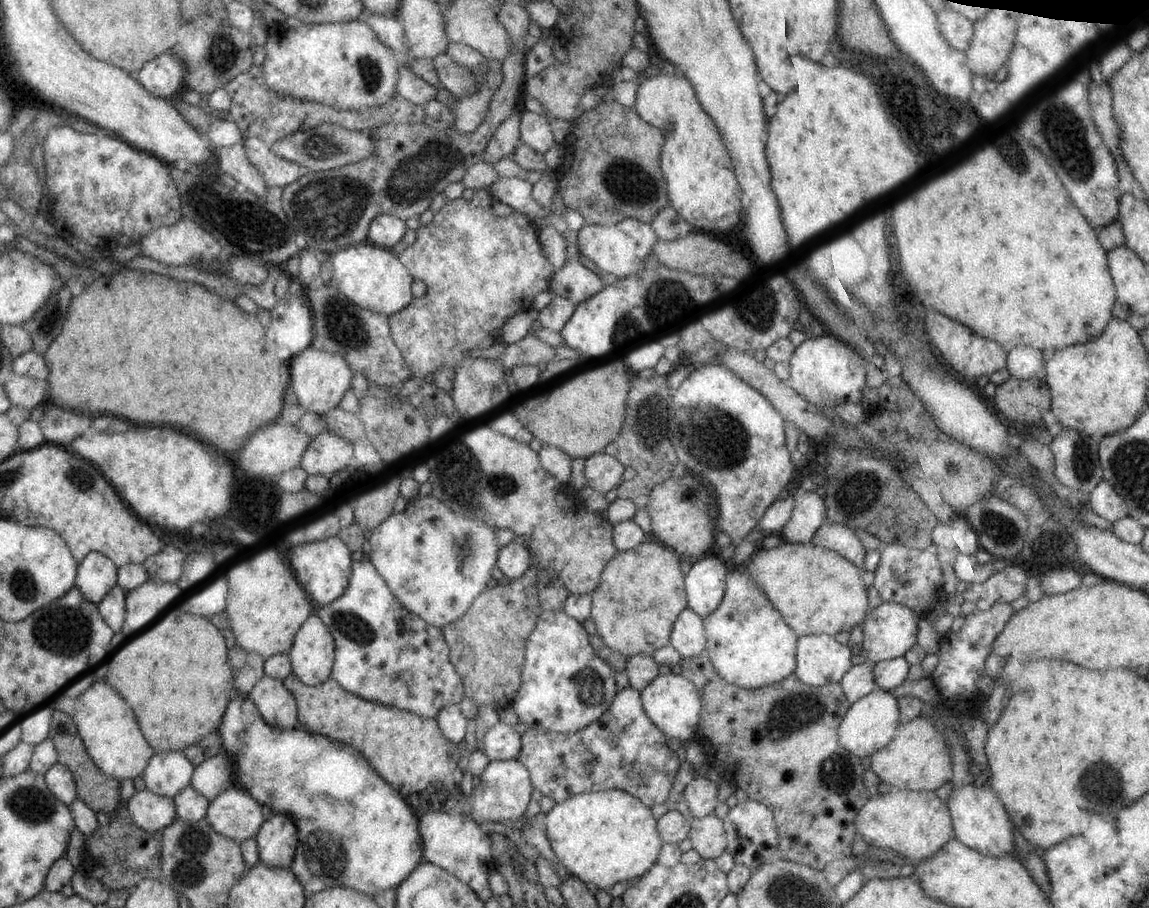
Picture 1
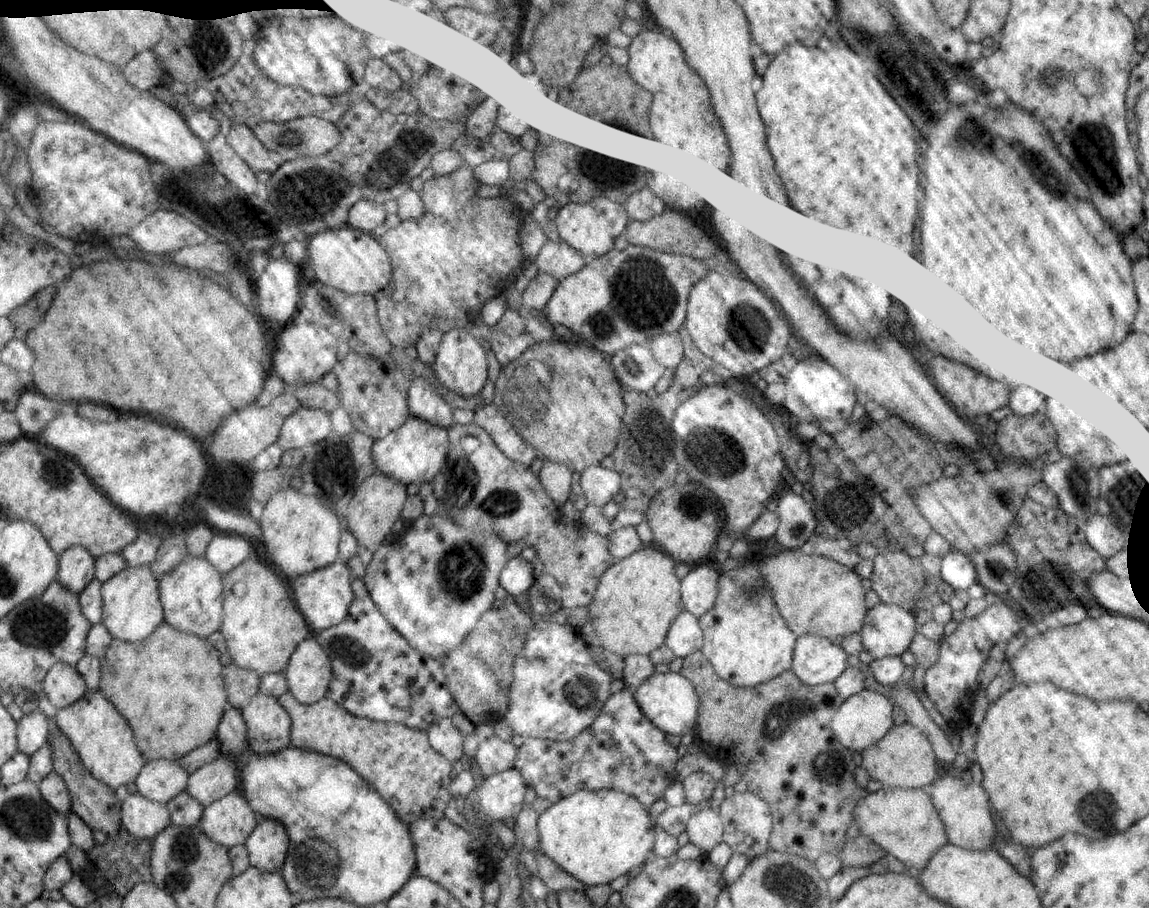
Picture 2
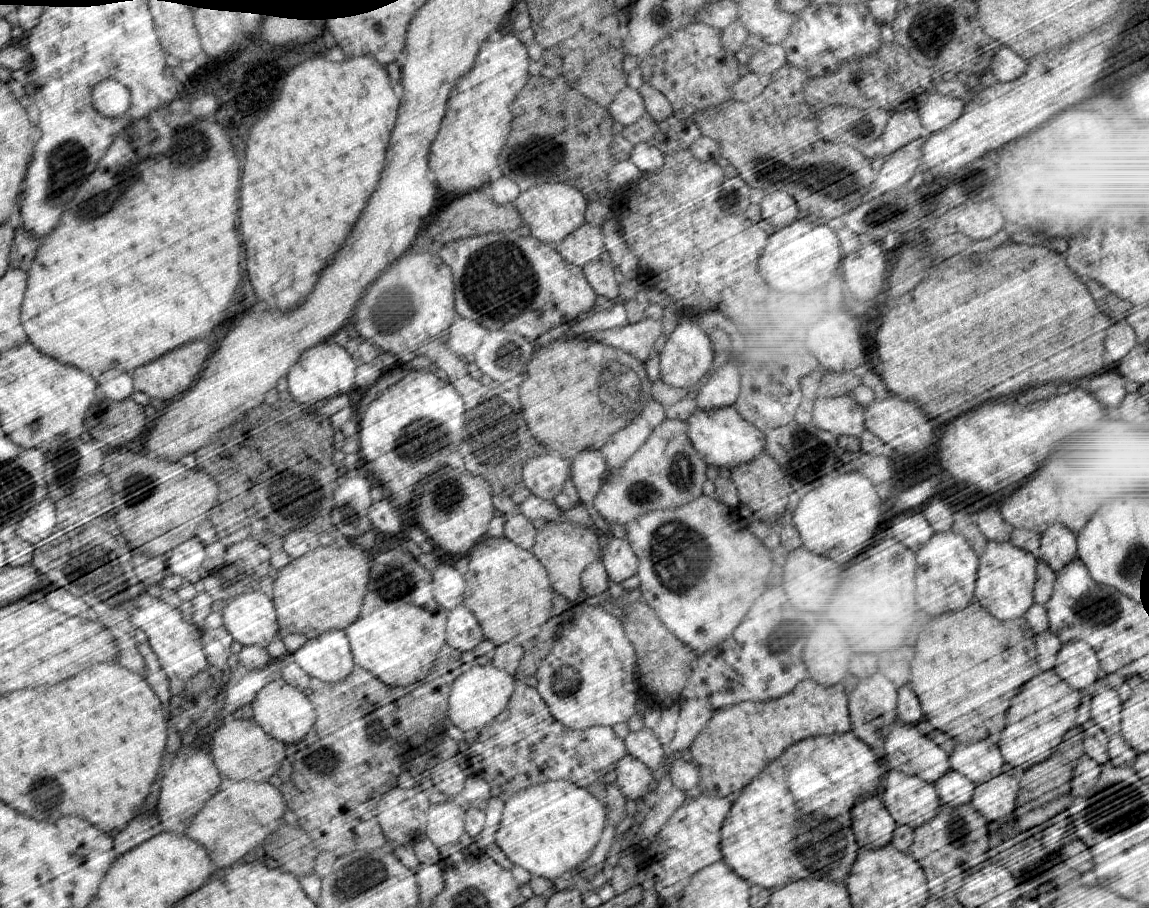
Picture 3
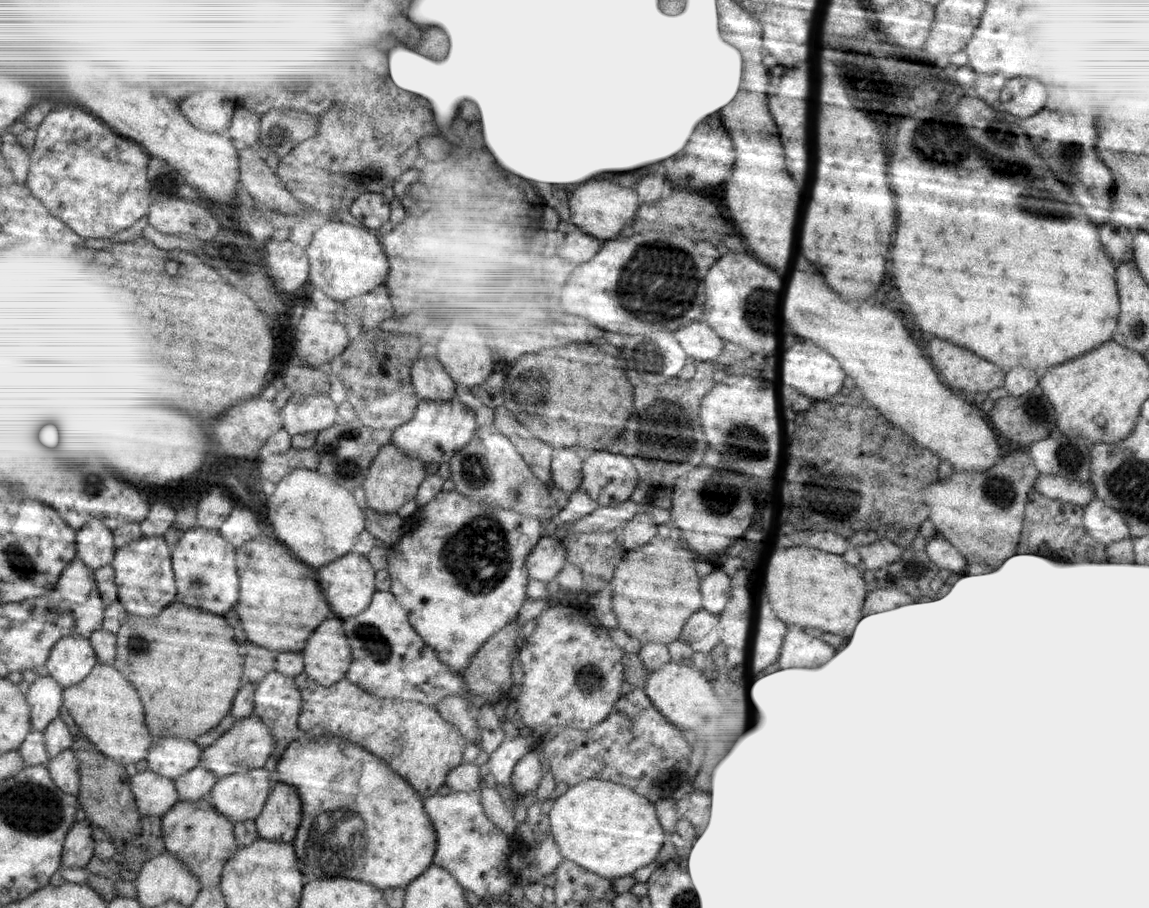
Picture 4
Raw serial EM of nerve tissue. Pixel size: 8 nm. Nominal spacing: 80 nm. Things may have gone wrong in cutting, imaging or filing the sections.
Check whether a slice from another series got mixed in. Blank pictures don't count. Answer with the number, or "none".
none

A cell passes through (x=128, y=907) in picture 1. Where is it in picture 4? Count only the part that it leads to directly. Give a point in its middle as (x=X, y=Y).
(x=163, y=878)

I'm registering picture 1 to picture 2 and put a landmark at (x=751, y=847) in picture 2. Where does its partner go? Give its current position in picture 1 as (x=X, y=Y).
(x=755, y=853)

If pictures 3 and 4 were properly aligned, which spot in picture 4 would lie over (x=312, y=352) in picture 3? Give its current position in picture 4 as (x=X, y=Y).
(x=821, y=350)

